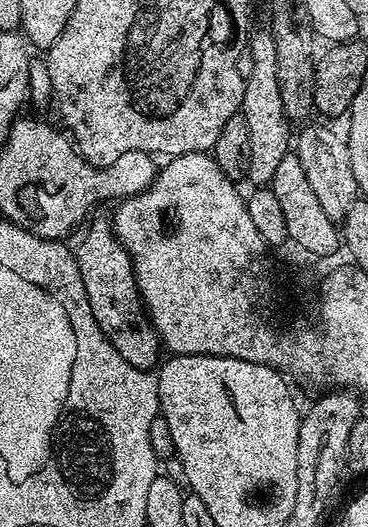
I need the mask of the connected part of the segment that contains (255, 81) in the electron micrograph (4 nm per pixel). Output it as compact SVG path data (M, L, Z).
M254 31L247 41L247 50L251 54L251 74L245 77L245 89L243 90L243 102L241 103L240 115L247 118L247 126L251 130L251 166L247 177L248 183L253 186L272 185L273 175L279 167L279 162L283 162L285 156L291 152L291 132L289 136L290 119L285 115L283 99L280 94L278 63L276 62L276 40L272 31Z

